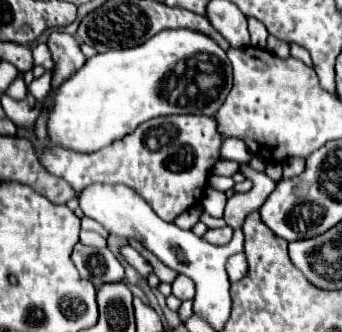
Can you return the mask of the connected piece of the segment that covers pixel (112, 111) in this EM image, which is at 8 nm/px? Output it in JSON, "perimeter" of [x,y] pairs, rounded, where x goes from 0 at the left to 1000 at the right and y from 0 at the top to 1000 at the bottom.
{"perimeter":[[[520,84],[520,90],[474,90],[462,108],[444,108],[433,127],[368,145],[368,151],[322,151],[304,163],[281,163],[251,181],[251,193],[216,217],[193,247],[181,247],[140,289],[152,295],[152,319],[140,331],[140,422],[181,446],[205,446],[216,458],[281,458],[304,440],[322,440],[333,422],[392,398],[415,367],[491,349],[491,343],[596,343],[626,349],[649,319],[655,295],[678,265],[678,199],[655,163],[655,151],[608,108]]]}

